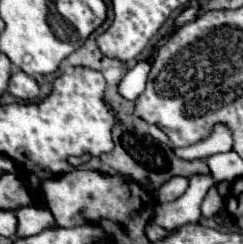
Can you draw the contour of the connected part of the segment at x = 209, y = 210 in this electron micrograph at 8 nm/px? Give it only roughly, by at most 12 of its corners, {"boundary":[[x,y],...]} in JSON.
{"boundary":[[210,189],[204,203],[202,215],[212,217],[224,207],[224,199],[216,189]]}

